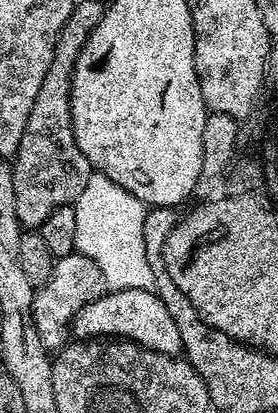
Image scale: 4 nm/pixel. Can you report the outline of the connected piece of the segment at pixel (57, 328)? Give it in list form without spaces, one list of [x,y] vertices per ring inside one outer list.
[[[75,251],[67,257],[57,258],[52,275],[34,295],[34,325],[47,350],[61,349],[64,344],[62,328],[65,325],[67,328],[85,305],[100,299],[107,291],[104,275],[91,257],[85,257],[84,254]]]

